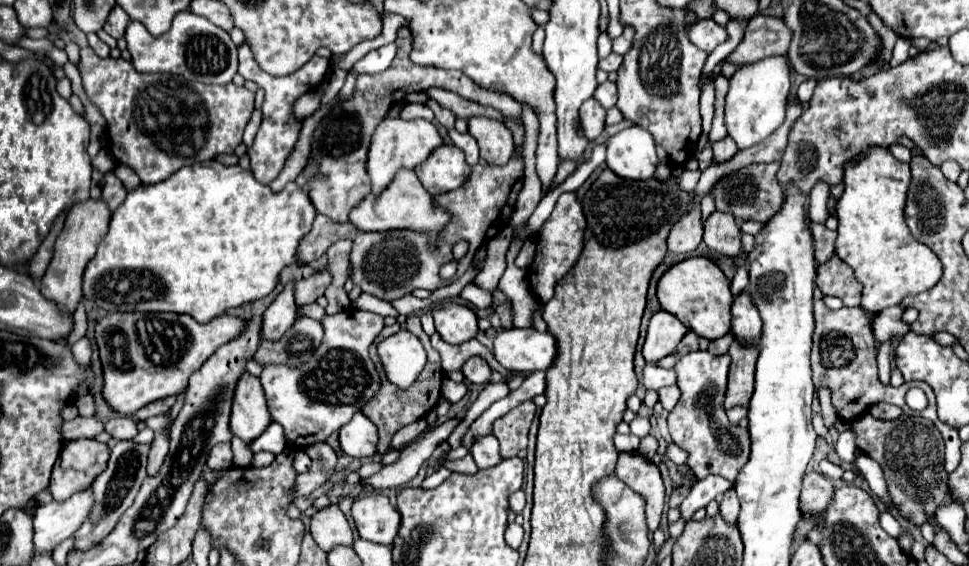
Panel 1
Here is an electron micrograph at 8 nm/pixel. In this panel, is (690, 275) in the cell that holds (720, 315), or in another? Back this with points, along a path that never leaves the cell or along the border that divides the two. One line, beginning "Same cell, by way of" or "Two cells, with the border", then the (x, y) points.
Same cell, by way of (706, 296)

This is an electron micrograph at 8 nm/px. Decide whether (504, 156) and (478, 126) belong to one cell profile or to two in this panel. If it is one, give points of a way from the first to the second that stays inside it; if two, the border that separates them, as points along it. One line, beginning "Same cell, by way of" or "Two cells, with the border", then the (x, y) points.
Same cell, by way of (505, 150)

